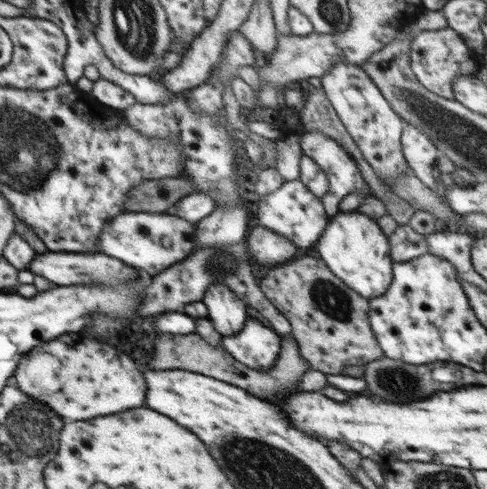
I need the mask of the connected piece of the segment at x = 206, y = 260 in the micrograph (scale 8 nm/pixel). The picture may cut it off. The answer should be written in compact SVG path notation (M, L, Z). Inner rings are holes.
M245 240L237 244L226 244L221 248L218 246L202 246L185 260L171 265L148 280L151 284L145 288L145 294L143 294L141 304L137 308L137 316L149 318L149 316L161 314L163 310L178 311L177 308L180 309L181 306L191 304L194 301L201 301L207 287L211 286L212 282L221 281L227 283L231 290L240 299L243 299L247 307L255 312L260 319L263 319L278 335L292 334L292 326L289 320L271 304L260 286L255 283L253 270L255 270L254 262L250 259L248 244Z

